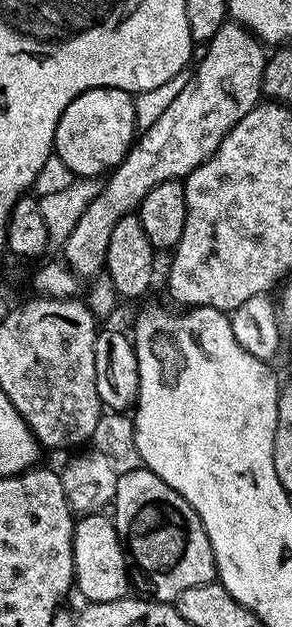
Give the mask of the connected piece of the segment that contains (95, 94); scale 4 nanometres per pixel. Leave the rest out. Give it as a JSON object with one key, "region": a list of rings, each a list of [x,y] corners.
{"region":[[[94,88],[65,106],[65,114],[61,114],[61,122],[57,122],[53,152],[77,178],[99,178],[126,158],[136,139],[132,93],[116,88]]]}

